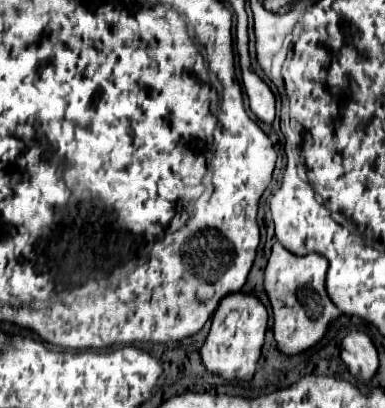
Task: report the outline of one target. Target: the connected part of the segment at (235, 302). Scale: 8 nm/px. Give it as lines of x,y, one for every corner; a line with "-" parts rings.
233,293
223,297
211,319
211,331
203,347
199,349
205,371
223,379
251,381
257,359
261,355
265,329
267,329
267,309
255,295

